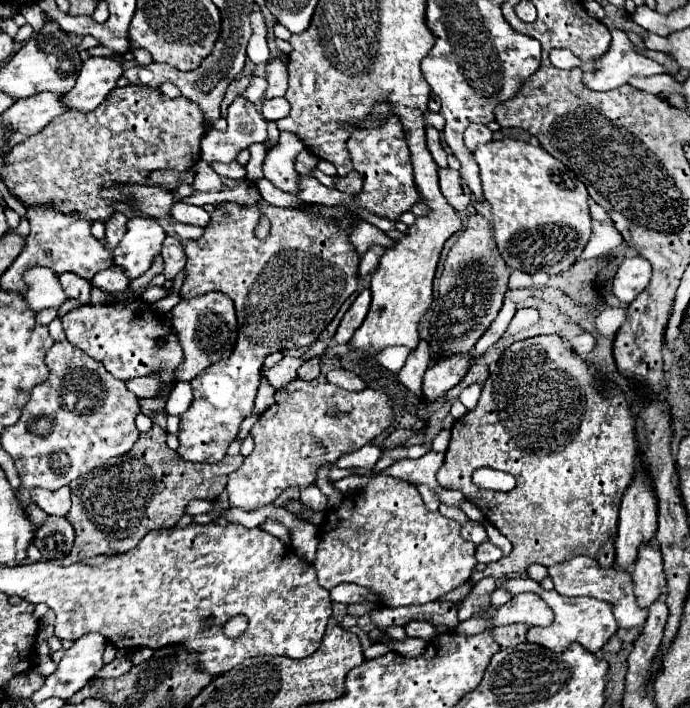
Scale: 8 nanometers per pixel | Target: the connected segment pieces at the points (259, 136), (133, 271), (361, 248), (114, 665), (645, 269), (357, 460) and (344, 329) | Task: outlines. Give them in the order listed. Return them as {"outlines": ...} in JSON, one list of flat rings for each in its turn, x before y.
{"outlines":[[[237,97,227,111,227,129,210,130,201,140,201,159,207,163,231,163,239,151,267,139,267,121,243,97]],[[135,217,127,223,127,233,113,251,115,265,123,269,129,281,141,277,161,253,165,231,155,219]],[[357,221,355,225,353,225,353,229,351,229,351,245,353,245,353,249,357,251,357,255,359,257,363,257,365,255,365,251,367,251,367,245,369,243,381,243,383,247,389,247,391,243,393,243,393,239,389,239,385,233,381,233,377,227,373,227,373,225,369,225,367,221]],[[115,657,109,665,105,665,97,675,95,675,95,679,109,679,109,677,119,677,119,675,123,675,123,673,127,673,129,669,131,669,133,665,131,665,131,661,127,661,127,659,121,659,121,657]],[[641,255,633,259,623,259,613,277,613,295,629,305,651,281,651,265]],[[373,443,361,447,357,453,347,453,347,455,341,455,341,459,337,461,339,467,343,469,351,469,351,467,363,467,363,469,373,469,375,463,379,461,381,457,381,449]],[[363,289,357,295,357,299,353,301,353,305,349,307,349,311,345,313,345,317,341,319,341,325,339,325,337,333,335,333,335,341,337,343,343,345,343,343,347,343,353,337,353,333,361,327,365,315,369,311,369,305,371,305,371,291]]]}

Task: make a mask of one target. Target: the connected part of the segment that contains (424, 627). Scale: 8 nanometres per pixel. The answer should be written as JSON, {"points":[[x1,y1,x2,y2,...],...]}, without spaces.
{"points":[[411,621,411,623,407,623,403,629,405,629,407,637,421,637,421,639,425,639,425,641,433,641,435,635,437,635,435,627,431,627,431,625,425,623,425,621]]}

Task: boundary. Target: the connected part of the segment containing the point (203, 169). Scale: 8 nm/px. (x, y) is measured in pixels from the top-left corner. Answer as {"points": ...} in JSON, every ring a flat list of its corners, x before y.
{"points":[[199,161,195,165,195,171,197,171,195,183,193,183,195,191,213,191,213,189,217,191,217,189,225,189,221,177,211,169,211,165,205,165,205,161]]}

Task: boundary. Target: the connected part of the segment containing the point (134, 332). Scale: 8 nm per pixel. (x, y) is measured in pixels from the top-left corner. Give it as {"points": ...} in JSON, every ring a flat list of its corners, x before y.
{"points":[[135,299,131,303,109,303,105,305,83,305,69,311,63,319,67,341,85,351,95,361,103,363,109,373,121,381,129,381,141,375,159,375,169,387,175,385,173,369,181,363,181,345,163,317,151,309,151,305]]}

